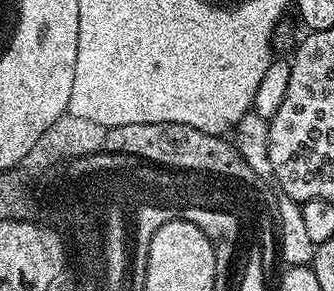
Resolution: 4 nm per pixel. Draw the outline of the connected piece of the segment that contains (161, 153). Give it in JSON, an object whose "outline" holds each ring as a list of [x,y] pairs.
{"outline":[[[128,122],[128,126],[112,126],[105,129],[102,133],[103,149],[107,153],[114,153],[116,155],[130,155],[132,158],[140,159],[147,164],[161,166],[163,169],[169,169],[173,164],[186,164],[186,168],[214,168],[214,172],[234,172],[234,176],[250,176],[250,167],[248,162],[244,162],[244,158],[239,154],[237,148],[225,135],[213,136],[204,130],[196,130],[196,126],[184,126],[180,122]]]}

